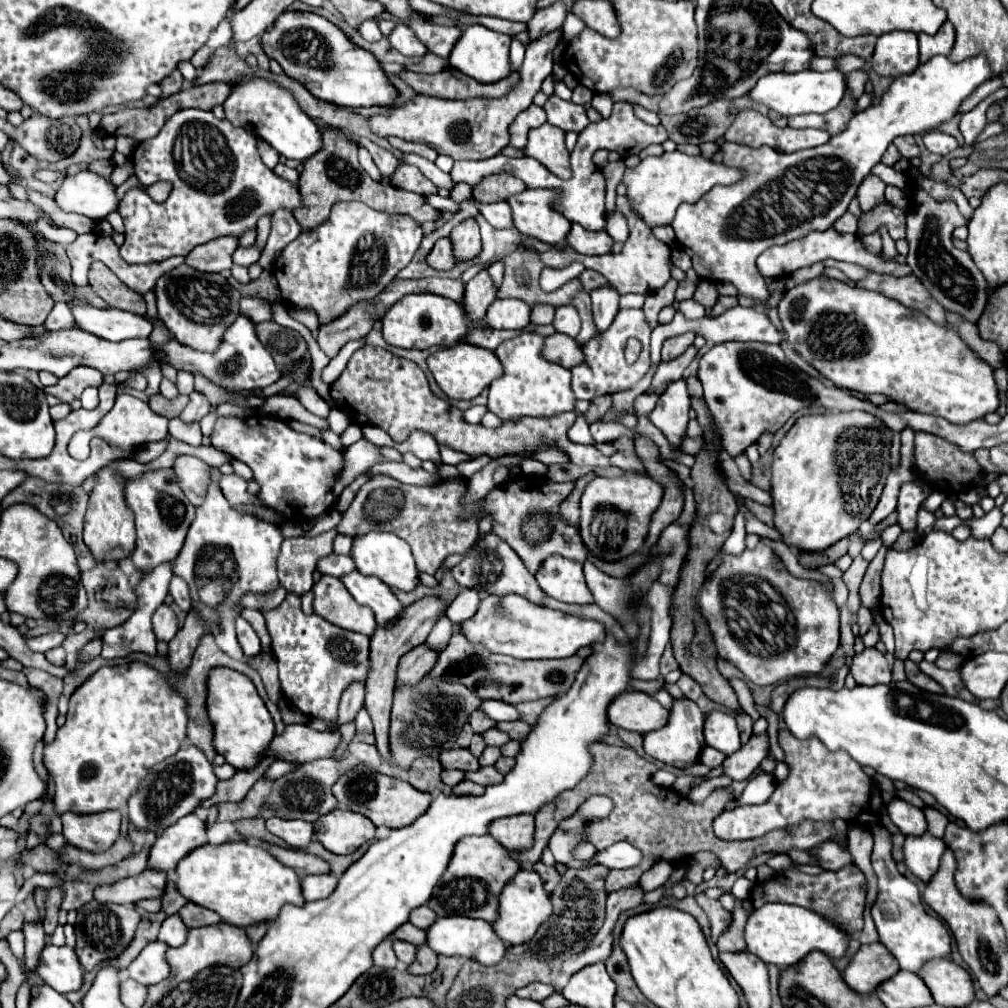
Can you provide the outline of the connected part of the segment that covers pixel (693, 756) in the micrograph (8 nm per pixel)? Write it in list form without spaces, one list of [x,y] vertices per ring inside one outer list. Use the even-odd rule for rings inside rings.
[[[678,698],[678,700],[674,700],[674,704],[670,708],[670,718],[668,718],[666,726],[644,734],[644,752],[664,764],[670,764],[676,768],[688,768],[698,762],[700,750],[704,748],[702,726],[704,726],[704,714],[696,706],[696,702],[692,702],[688,698]]]

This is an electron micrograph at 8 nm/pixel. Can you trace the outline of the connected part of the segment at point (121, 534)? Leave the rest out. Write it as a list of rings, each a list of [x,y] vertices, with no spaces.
[[[104,466],[96,472],[96,486],[90,492],[88,512],[84,522],[84,542],[98,562],[104,560],[120,562],[128,558],[134,550],[134,542],[136,542],[134,514],[130,514],[130,508],[126,506],[126,498],[122,498],[122,482],[126,480],[110,466]]]

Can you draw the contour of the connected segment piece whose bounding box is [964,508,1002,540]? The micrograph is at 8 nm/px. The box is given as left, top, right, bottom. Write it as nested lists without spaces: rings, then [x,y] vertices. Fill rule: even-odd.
[[[994,508],[992,512],[984,514],[982,518],[972,518],[964,524],[970,526],[972,530],[972,538],[978,538],[978,540],[984,540],[984,538],[990,538],[994,534],[994,530],[1000,526],[1000,520],[1002,520],[1002,514],[998,508]]]

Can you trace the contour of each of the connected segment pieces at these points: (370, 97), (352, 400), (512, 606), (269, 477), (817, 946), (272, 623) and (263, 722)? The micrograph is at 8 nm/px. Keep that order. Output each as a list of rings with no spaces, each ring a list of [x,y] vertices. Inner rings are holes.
[[[282,12],[272,28],[260,38],[262,50],[276,60],[284,72],[306,86],[316,98],[338,106],[388,106],[396,96],[380,62],[366,50],[354,46],[350,38],[326,18],[312,12]]]
[[[362,346],[354,352],[348,366],[340,374],[340,378],[330,386],[330,396],[334,406],[348,416],[356,414],[354,424],[372,424],[386,430],[396,442],[402,442],[410,432],[422,430],[436,438],[438,444],[448,444],[454,450],[468,452],[472,456],[488,454],[488,456],[504,456],[522,450],[536,450],[540,446],[554,446],[564,452],[572,464],[578,466],[612,466],[610,460],[598,452],[594,446],[574,444],[566,438],[568,428],[574,424],[578,412],[556,414],[554,418],[522,418],[518,422],[504,422],[502,428],[484,428],[482,424],[466,424],[462,420],[462,412],[450,406],[446,400],[436,398],[428,386],[424,372],[410,360],[398,358],[384,348]]]
[[[510,594],[504,598],[486,596],[480,602],[478,612],[460,624],[462,634],[474,642],[484,644],[496,654],[508,654],[518,660],[542,660],[542,658],[568,658],[574,656],[580,648],[606,638],[606,630],[600,622],[566,614],[560,610],[550,610],[528,602],[522,596]]]
[[[254,414],[242,420],[218,416],[210,442],[216,450],[226,450],[226,454],[250,466],[254,480],[262,486],[260,494],[266,500],[266,506],[294,522],[306,522],[332,510],[342,490],[370,466],[388,460],[402,460],[398,450],[380,448],[368,440],[360,440],[352,444],[346,454],[340,454],[326,442],[300,434],[284,420],[266,414]]]
[[[766,904],[750,914],[744,926],[744,940],[748,952],[758,956],[762,962],[774,964],[778,968],[788,968],[798,964],[812,950],[820,950],[830,958],[842,958],[846,954],[850,936],[846,936],[842,928],[838,928],[834,922],[802,906]]]
[[[288,594],[288,598],[280,604],[280,608],[262,612],[266,618],[268,632],[272,636],[272,652],[278,662],[278,672],[280,672],[280,686],[284,696],[306,716],[320,718],[328,724],[328,728],[334,732],[338,728],[338,702],[342,692],[352,684],[352,682],[366,682],[370,664],[368,664],[368,654],[370,654],[370,638],[362,636],[358,632],[342,630],[328,620],[320,618],[318,614],[306,616],[300,608],[300,598],[296,594]]]
[[[214,668],[206,680],[206,710],[214,730],[214,750],[238,770],[252,770],[274,738],[274,722],[252,680],[232,668]]]

